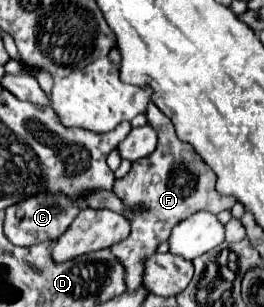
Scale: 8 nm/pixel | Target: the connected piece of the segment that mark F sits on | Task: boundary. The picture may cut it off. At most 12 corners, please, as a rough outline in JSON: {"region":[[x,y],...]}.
{"region":[[156,104],[152,154],[114,182],[132,232],[114,244],[128,290],[172,228],[236,204]]}

